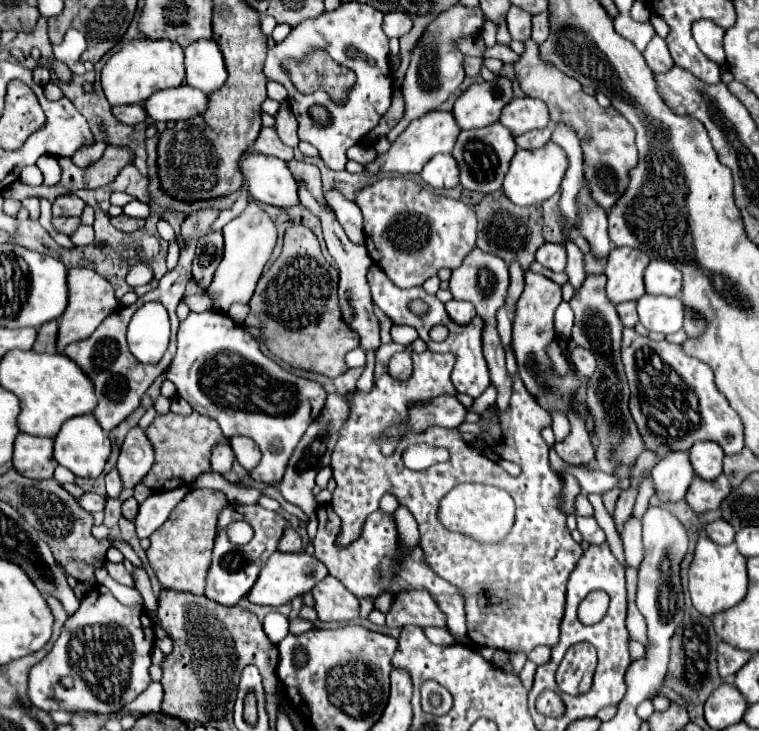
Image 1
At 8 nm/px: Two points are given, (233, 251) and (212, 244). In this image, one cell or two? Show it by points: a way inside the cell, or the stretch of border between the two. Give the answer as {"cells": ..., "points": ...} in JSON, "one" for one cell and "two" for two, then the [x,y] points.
{"cells":"two","points":[[206,290],[207,287],[210,287],[214,274],[224,257],[225,244],[222,231]]}

